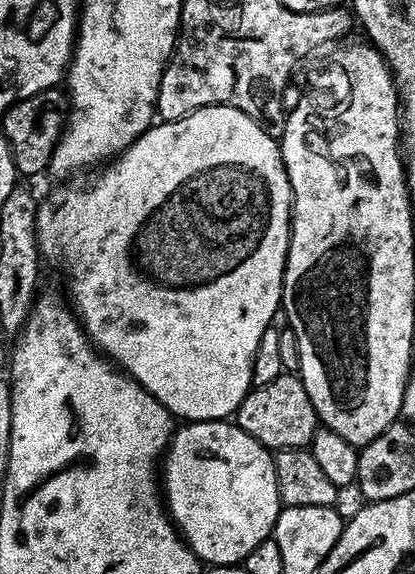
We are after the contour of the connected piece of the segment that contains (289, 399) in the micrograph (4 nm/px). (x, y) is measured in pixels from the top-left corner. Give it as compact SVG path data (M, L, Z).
M295 374L278 376L273 378L273 382L260 388L252 387L239 404L237 423L241 430L245 430L245 434L249 434L269 450L307 448L315 429L320 427L313 402L309 402L309 394L305 394L305 386Z

